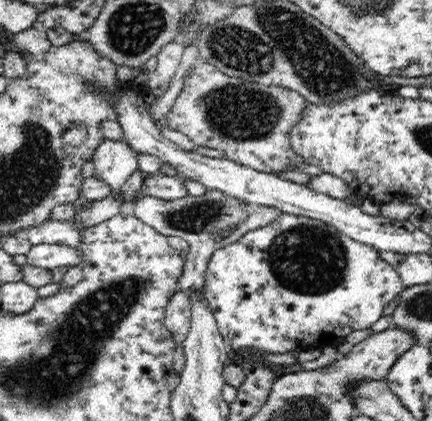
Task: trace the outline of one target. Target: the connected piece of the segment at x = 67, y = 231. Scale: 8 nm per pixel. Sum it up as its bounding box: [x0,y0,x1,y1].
[22,219,82,247]

